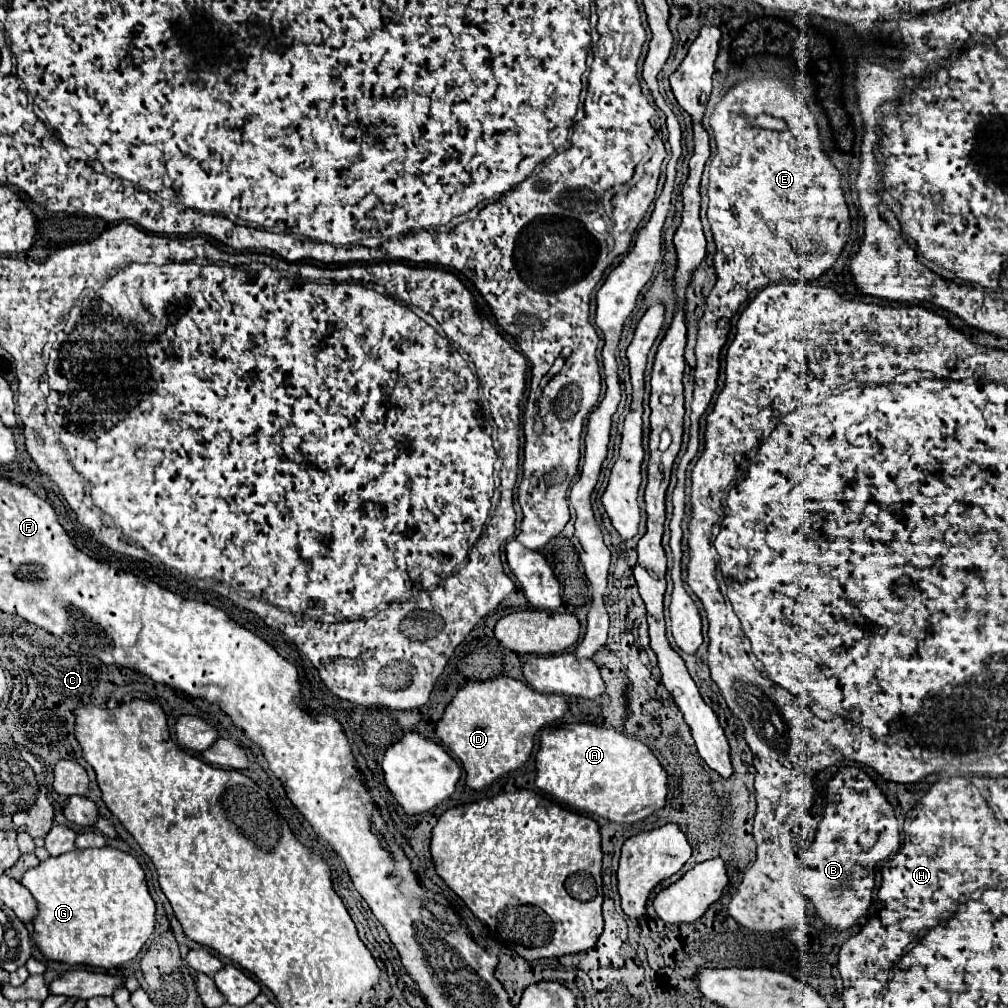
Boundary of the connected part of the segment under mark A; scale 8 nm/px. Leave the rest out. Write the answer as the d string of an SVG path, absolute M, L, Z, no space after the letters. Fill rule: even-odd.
M595 724L547 726L541 732L535 766L537 788L583 814L631 824L645 820L665 806L667 772L643 742L615 728Z

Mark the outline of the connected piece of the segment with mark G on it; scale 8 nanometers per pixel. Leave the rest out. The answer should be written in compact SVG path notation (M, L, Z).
M91 848L73 850L57 858L49 858L39 866L25 872L21 884L29 888L37 902L37 916L33 918L33 942L39 952L53 962L67 966L93 966L115 968L133 960L155 928L155 902L147 890L145 872L139 862L117 848Z

